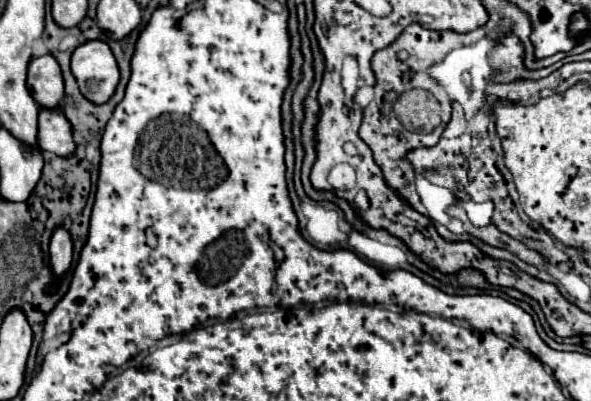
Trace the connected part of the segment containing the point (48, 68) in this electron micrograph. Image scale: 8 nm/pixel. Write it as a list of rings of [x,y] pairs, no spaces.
[[[46,53],[28,65],[28,89],[38,105],[58,107],[64,99],[64,79],[58,61]]]

